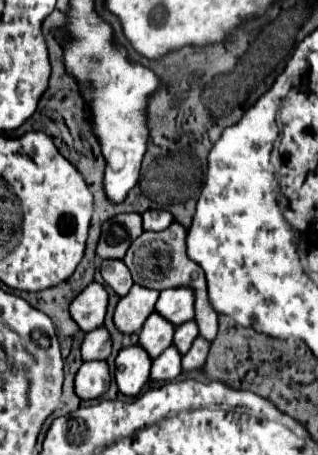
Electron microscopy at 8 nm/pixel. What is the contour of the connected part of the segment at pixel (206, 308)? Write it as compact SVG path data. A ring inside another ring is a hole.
M172 223L168 229L160 233L146 231L142 233L126 251L126 257L122 259L128 271L132 273L134 283L144 285L148 289L164 291L164 289L176 289L176 287L190 287L194 291L194 321L198 325L198 335L206 341L214 341L218 333L218 313L210 311L210 303L206 299L206 279L202 279L202 269L196 263L190 263L186 259L186 231L178 227L178 223Z

